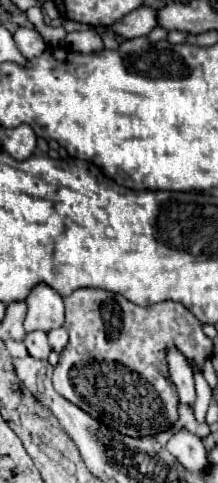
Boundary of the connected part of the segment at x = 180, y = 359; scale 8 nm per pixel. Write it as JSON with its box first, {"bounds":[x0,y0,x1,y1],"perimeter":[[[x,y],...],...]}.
{"bounds":[166,346,196,406],"perimeter":[[[172,346],[166,350],[166,362],[170,368],[170,378],[178,390],[180,402],[194,406],[196,392],[194,392],[194,378],[192,378],[192,370],[190,370],[188,360],[184,358],[184,354],[176,346]]]}

